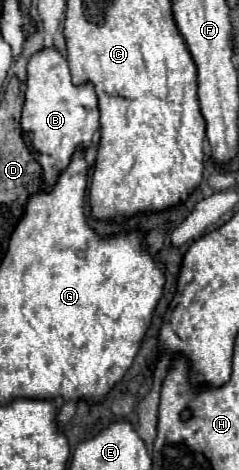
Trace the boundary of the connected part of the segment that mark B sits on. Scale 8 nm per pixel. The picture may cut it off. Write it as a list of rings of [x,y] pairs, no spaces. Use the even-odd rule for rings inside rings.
[[[43,47],[29,59],[21,129],[31,137],[39,155],[37,161],[43,167],[43,187],[51,187],[57,181],[57,175],[69,165],[75,147],[79,143],[89,147],[95,131],[99,129],[99,109],[93,85],[75,85],[71,81],[67,59],[57,47]]]

